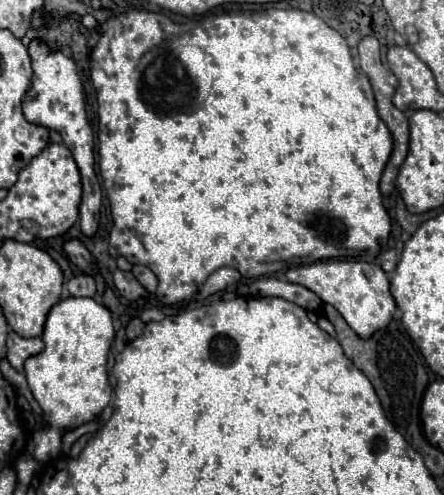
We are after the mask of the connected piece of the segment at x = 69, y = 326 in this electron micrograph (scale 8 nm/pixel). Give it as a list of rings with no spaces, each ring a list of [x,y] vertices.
[[[66,297],[48,311],[42,341],[44,341],[44,349],[38,355],[28,357],[24,363],[30,391],[32,391],[34,399],[40,403],[40,407],[44,411],[44,419],[46,419],[46,429],[36,431],[28,443],[28,453],[36,461],[40,461],[40,459],[46,461],[48,457],[56,457],[62,447],[62,433],[66,429],[72,429],[72,427],[92,421],[108,405],[108,401],[112,397],[112,387],[108,383],[106,363],[108,363],[108,353],[110,353],[110,347],[114,341],[112,315],[106,305],[98,303],[92,297]]]

